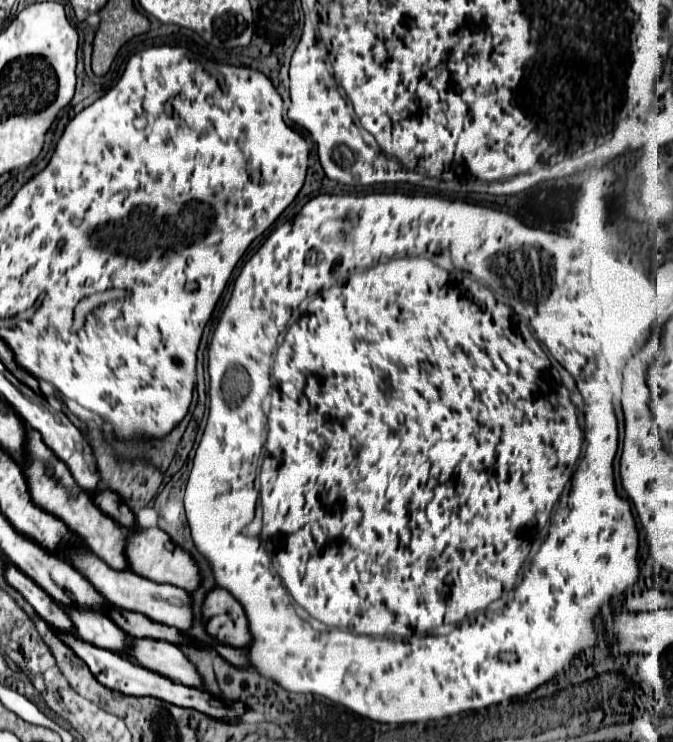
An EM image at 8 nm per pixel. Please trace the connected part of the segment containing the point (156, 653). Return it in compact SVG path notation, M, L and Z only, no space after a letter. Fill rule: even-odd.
M134 639L130 657L142 667L152 669L154 673L174 683L186 687L198 687L198 689L202 687L202 677L198 675L194 663L182 653L180 647L172 643L154 641L154 639Z

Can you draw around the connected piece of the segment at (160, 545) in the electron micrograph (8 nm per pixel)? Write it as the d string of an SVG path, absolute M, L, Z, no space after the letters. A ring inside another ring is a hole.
M136 529L136 533L126 537L126 557L134 573L148 577L156 583L176 585L188 593L200 587L200 571L196 559L186 549L176 545L162 529Z

